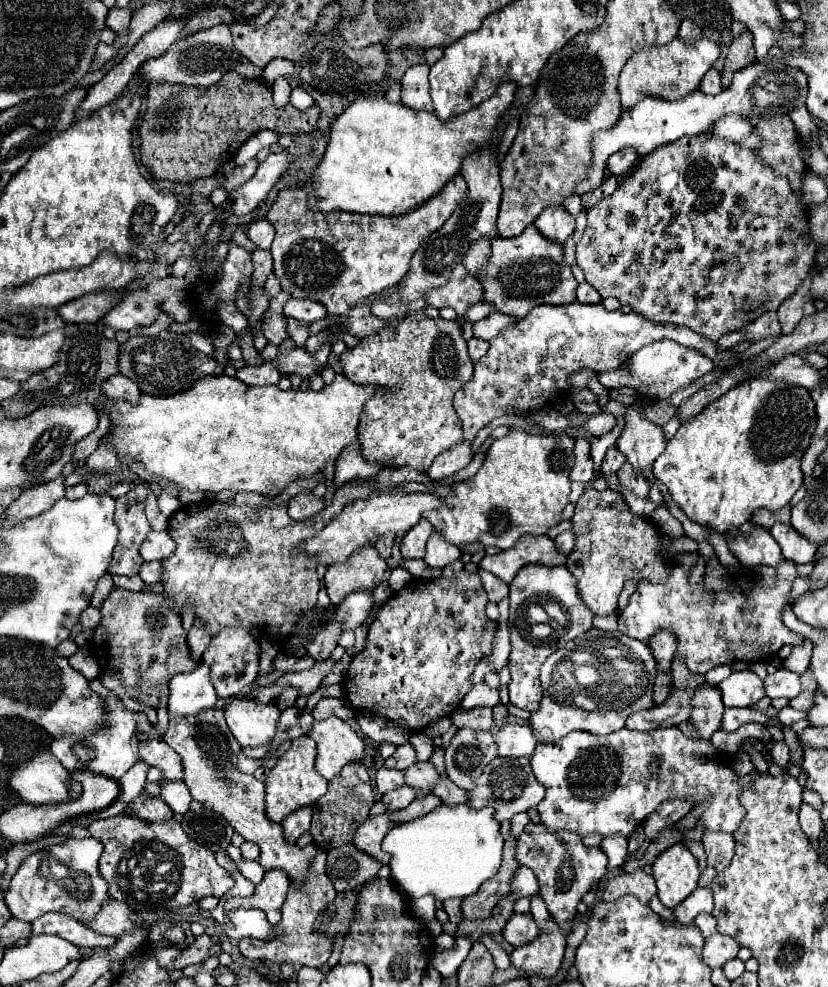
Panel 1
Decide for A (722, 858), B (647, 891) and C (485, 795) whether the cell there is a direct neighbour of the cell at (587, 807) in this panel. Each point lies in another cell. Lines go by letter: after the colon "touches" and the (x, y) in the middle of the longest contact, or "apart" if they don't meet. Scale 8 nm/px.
A: touches (718, 831)
B: apart
C: touches (537, 781)

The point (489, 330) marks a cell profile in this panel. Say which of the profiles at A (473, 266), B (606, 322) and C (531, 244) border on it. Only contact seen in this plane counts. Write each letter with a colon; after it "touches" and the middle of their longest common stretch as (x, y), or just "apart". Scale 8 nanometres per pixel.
A: apart
B: touches (500, 331)
C: touches (505, 314)

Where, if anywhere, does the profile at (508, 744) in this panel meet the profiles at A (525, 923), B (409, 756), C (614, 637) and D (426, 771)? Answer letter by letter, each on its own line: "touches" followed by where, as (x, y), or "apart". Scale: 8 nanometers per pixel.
A: apart
B: apart
C: touches (533, 734)
D: apart

